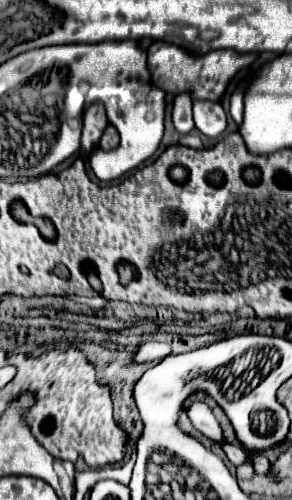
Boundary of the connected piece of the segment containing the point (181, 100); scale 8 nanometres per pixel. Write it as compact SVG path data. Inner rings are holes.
M182 91L182 95L176 97L174 101L174 111L172 111L172 121L178 133L186 135L194 129L194 119L192 119L192 93Z

